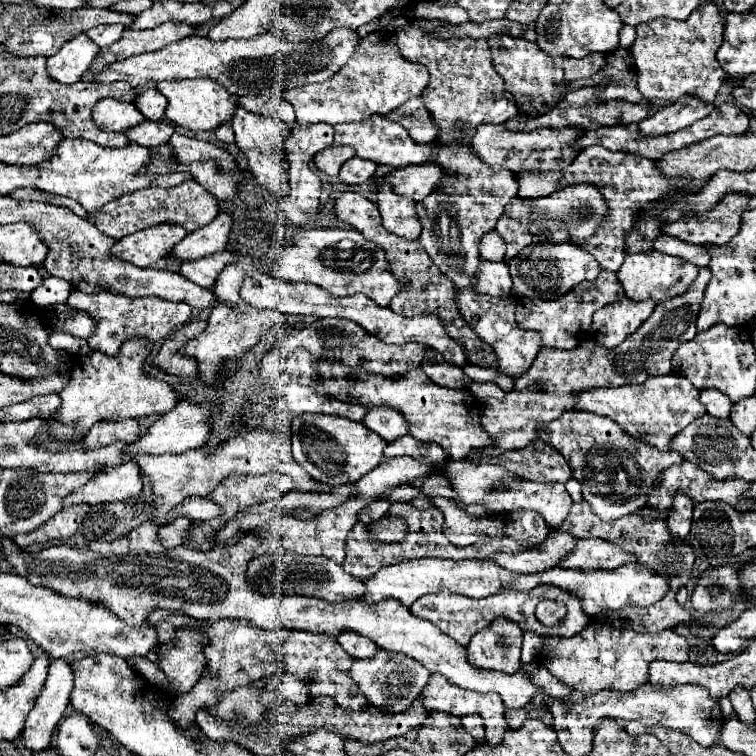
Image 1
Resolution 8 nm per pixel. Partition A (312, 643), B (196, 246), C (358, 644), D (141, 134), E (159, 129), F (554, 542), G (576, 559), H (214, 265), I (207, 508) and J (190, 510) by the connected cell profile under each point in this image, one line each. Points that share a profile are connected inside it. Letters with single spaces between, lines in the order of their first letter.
A
B
C
D E
F
G
H
I J

